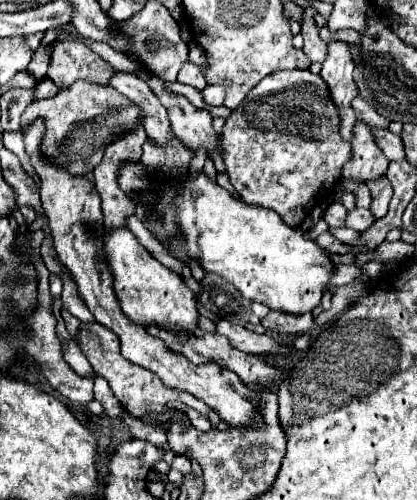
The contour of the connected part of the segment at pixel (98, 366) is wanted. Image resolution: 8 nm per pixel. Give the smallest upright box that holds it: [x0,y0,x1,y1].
[77,323,209,419]

